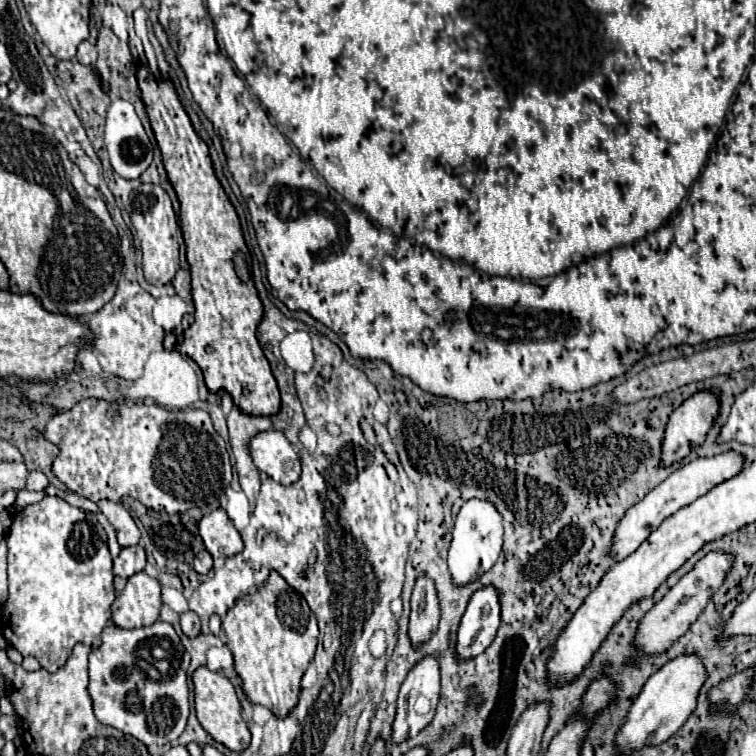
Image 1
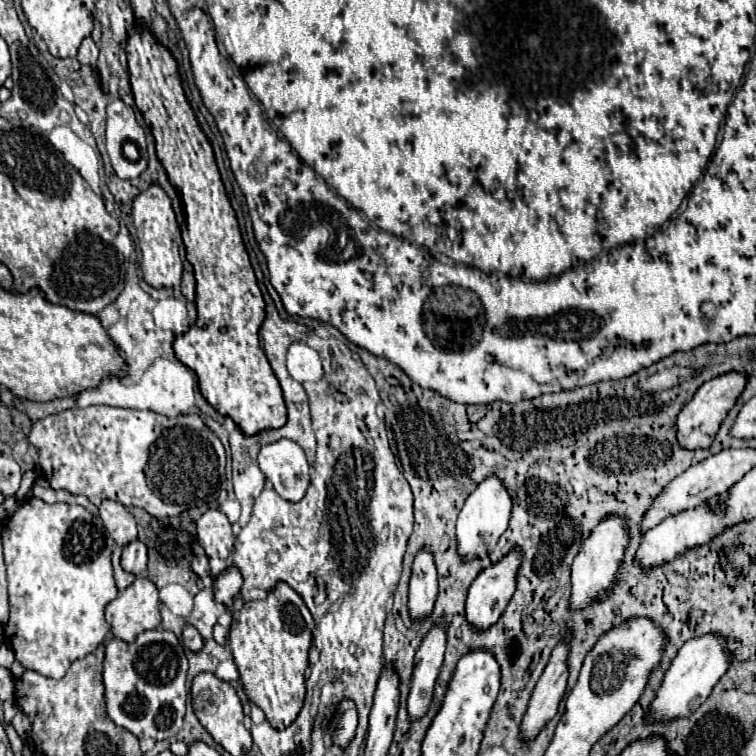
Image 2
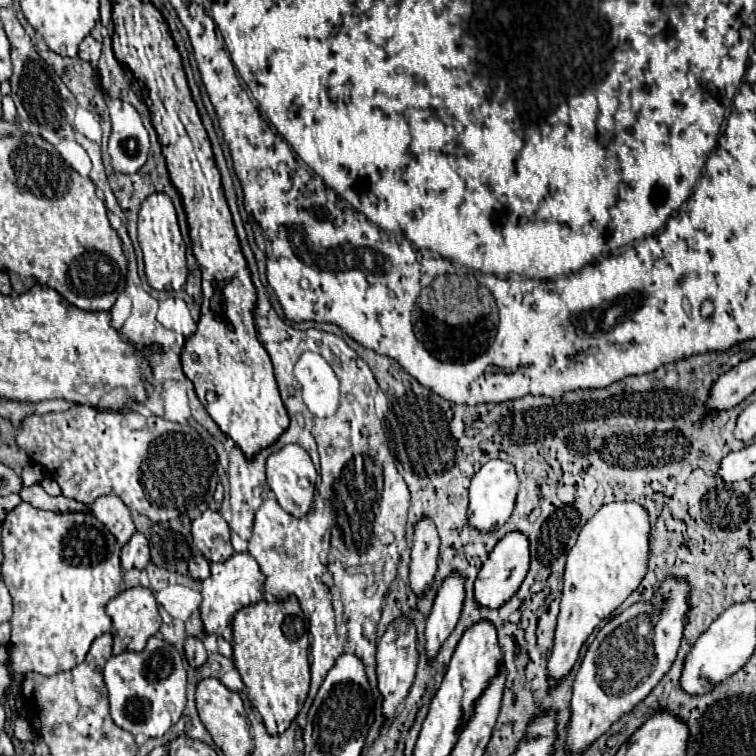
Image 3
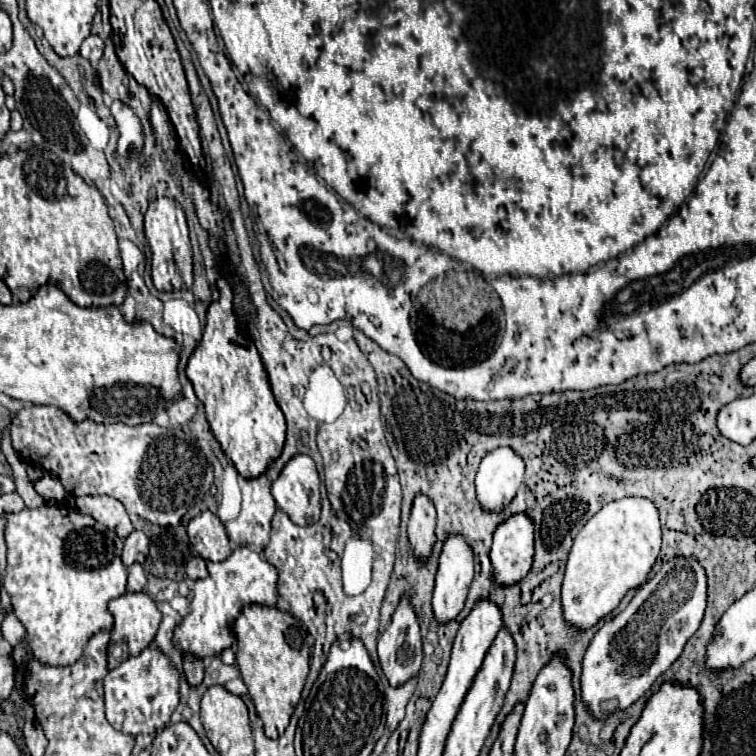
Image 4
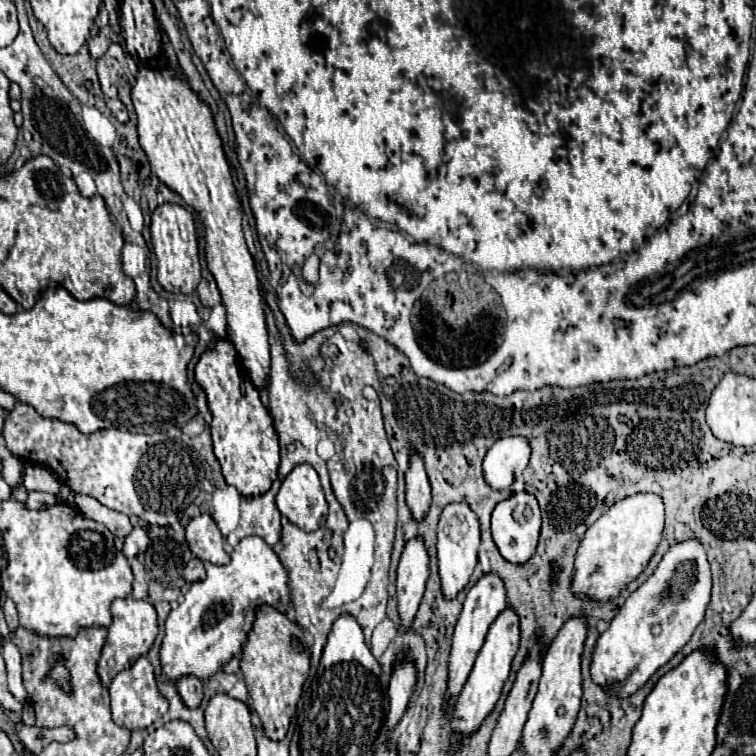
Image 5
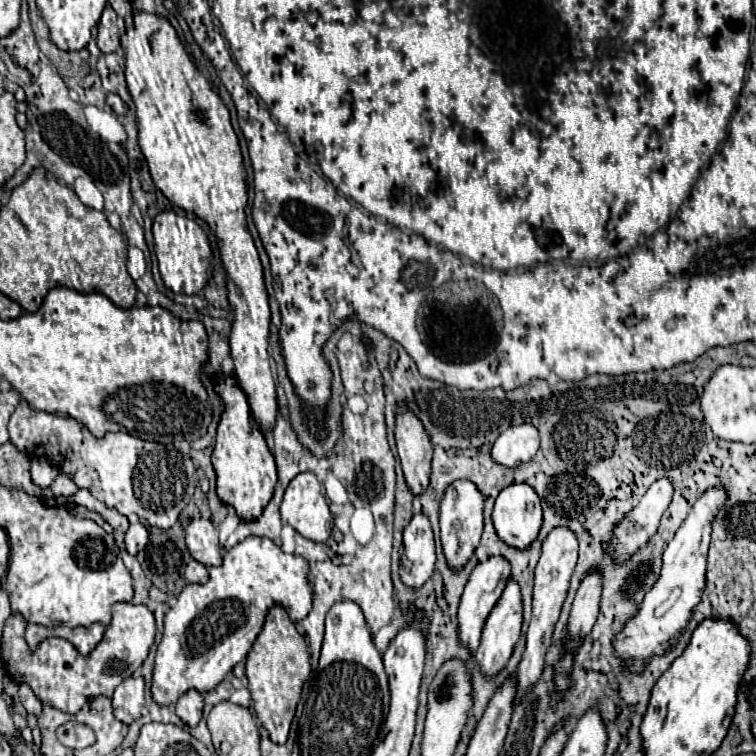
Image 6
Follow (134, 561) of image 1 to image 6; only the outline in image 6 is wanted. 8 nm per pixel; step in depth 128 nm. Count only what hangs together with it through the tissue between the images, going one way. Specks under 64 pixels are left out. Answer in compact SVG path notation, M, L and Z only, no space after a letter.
M132 520L130 528L126 532L126 550L128 554L136 556L144 546L148 544L148 530L140 520Z

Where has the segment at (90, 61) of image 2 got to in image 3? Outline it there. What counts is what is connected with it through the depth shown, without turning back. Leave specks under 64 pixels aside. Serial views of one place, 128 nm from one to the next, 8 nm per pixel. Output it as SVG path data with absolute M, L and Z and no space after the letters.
M86 36L86 38L84 38L84 42L80 44L78 56L80 56L82 60L90 62L92 66L96 66L96 62L98 62L98 58L100 58L100 48L102 48L102 44L100 44L100 42L96 42L92 36Z

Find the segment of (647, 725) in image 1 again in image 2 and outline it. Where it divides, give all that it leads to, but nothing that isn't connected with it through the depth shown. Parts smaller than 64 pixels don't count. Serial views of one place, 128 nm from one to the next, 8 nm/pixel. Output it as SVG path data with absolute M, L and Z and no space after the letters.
M716 632L698 636L688 640L676 658L672 660L672 666L668 668L664 682L652 702L652 712L650 718L654 720L672 720L672 718L682 718L690 716L712 692L712 688L718 684L718 680L726 674L734 658L734 652L728 648L728 638L720 636Z

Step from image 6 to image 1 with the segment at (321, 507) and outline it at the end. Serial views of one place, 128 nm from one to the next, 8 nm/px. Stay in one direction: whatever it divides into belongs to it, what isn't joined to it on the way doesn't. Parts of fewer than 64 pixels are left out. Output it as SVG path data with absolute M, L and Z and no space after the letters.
M268 430L256 434L250 442L250 454L256 468L282 486L298 482L302 474L300 454L282 432Z

